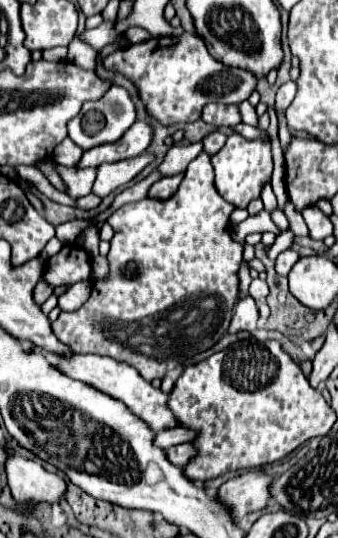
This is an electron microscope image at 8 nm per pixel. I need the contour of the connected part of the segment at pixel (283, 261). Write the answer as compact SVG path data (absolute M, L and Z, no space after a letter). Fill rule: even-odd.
M288 249L288 251L280 253L278 259L276 259L276 271L278 271L280 275L288 275L290 269L294 267L294 263L296 263L298 259L300 259L300 255L298 255L294 249Z

